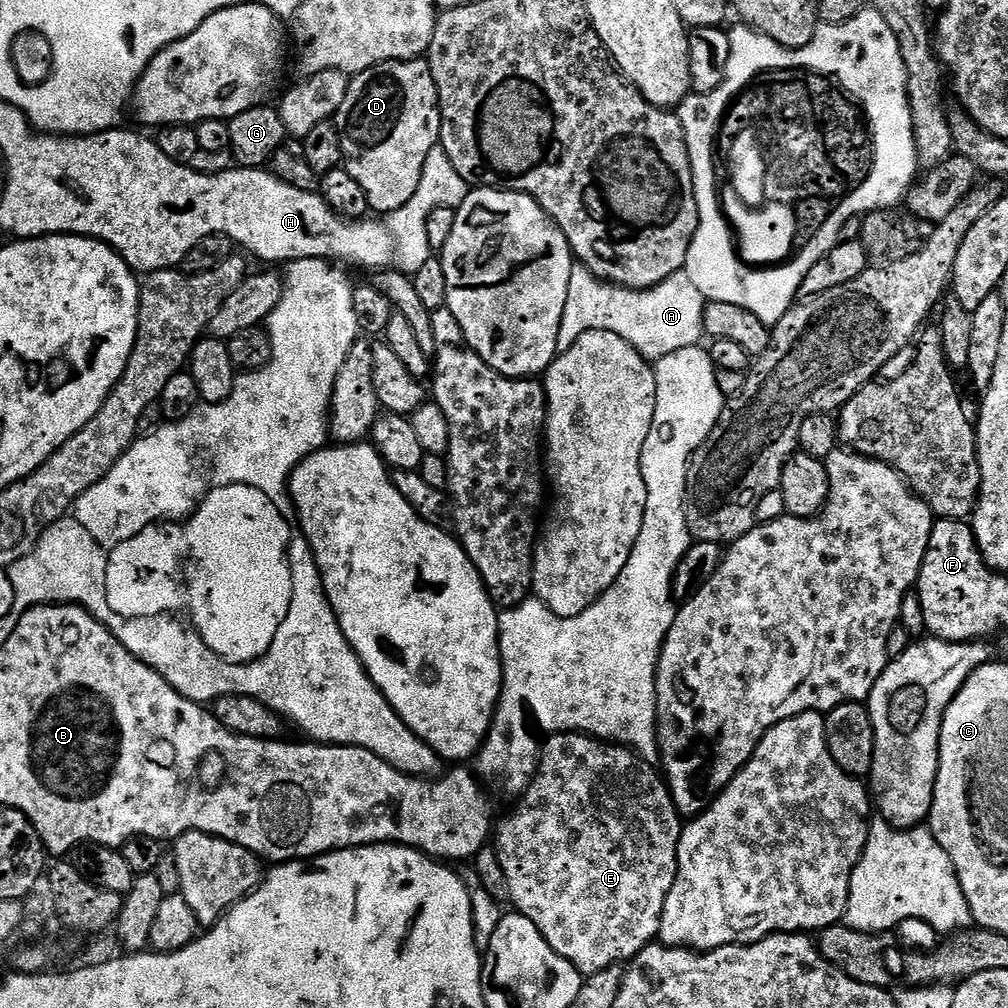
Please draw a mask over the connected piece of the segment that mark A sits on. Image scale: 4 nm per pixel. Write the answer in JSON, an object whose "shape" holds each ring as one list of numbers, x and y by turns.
{"shape":[[576,262,570,270,570,290,566,290,566,310,562,310,556,350,570,350,590,330,606,330,634,346,645,360,655,362,666,358,666,354,674,354,674,350,695,348,703,341,700,339,705,339,705,303,698,286,690,282,685,271,653,288,623,288,598,279,585,264]]}

